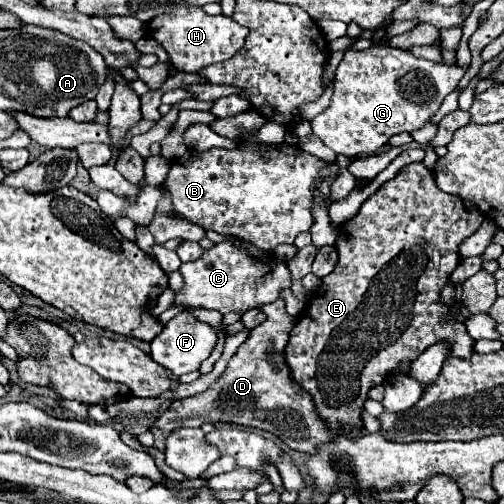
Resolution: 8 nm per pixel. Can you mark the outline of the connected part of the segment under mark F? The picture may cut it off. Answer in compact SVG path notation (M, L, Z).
M180 312L178 316L174 316L162 330L162 334L158 334L150 346L152 346L152 360L158 362L160 366L164 366L166 370L170 370L174 376L182 376L188 372L194 372L200 368L200 364L210 356L210 352L214 350L218 340L218 334L214 328L210 328L208 324L198 322L190 312Z

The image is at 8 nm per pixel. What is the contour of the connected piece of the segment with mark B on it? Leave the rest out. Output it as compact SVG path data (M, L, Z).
M250 134L238 140L238 150L220 150L212 148L208 152L188 150L178 164L172 162L170 174L166 178L168 188L172 190L172 202L176 212L188 218L192 224L202 226L204 230L214 230L220 234L230 234L254 242L262 250L274 250L280 244L294 244L294 238L312 226L312 192L310 186L318 178L318 168L324 162L308 152L302 152L292 146L266 146L250 144Z

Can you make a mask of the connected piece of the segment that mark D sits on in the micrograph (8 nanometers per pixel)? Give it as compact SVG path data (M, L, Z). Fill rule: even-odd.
M282 298L270 306L262 306L262 312L266 314L266 320L250 330L250 336L230 358L224 374L214 382L214 386L202 394L174 400L170 408L156 420L156 426L160 430L172 432L180 426L200 428L206 422L238 424L272 432L284 444L288 444L288 448L304 454L310 454L314 446L334 438L332 434L326 434L326 426L318 422L318 414L314 414L310 396L302 394L302 390L290 382L290 370L286 370L286 362L282 358L282 348L286 346L296 318L286 312Z

